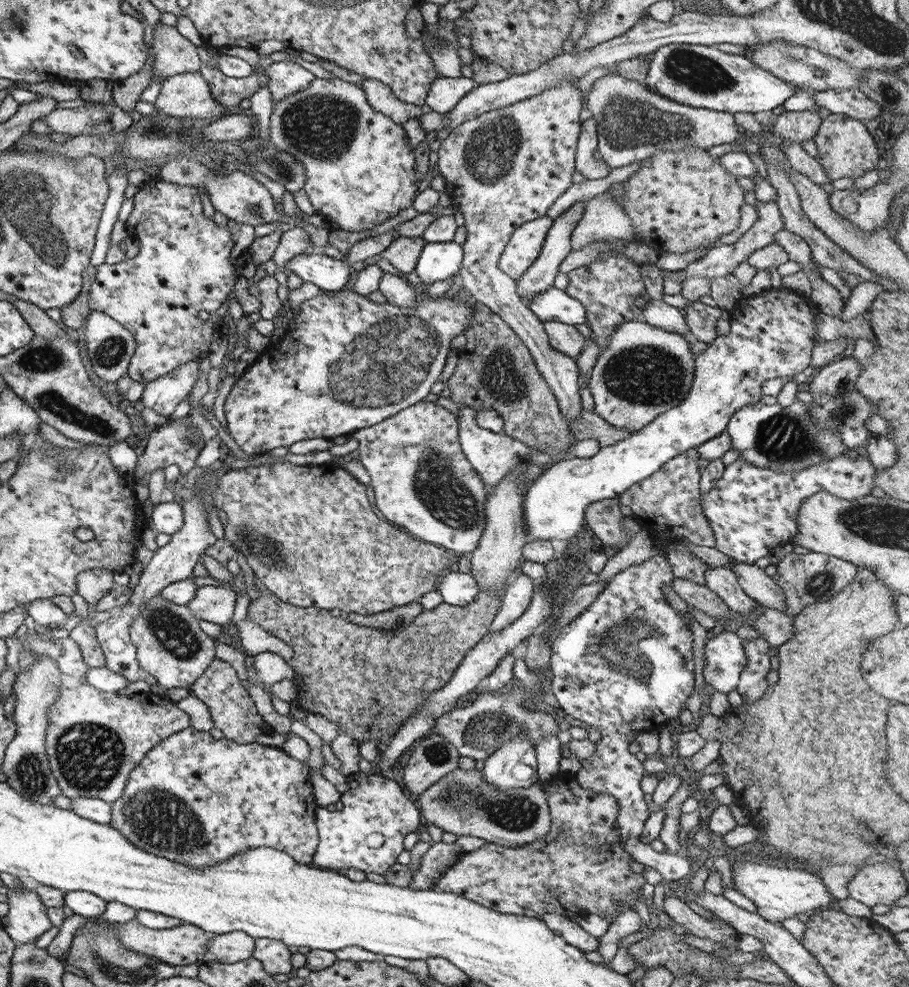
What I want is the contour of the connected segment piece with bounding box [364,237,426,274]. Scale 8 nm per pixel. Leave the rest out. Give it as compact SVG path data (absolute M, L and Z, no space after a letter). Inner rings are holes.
M400 237L395 239L384 252L364 261L365 267L376 265L378 260L385 258L401 273L411 273L422 253L425 241L421 237Z

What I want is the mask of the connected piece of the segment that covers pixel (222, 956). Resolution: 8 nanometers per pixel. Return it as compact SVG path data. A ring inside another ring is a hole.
M232 931L213 935L208 941L208 959L222 964L232 964L252 957L256 938L246 932Z

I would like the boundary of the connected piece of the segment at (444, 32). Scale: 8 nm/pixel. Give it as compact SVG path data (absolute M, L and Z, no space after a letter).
M440 19L421 32L424 52L430 56L436 72L441 77L462 77L462 59L458 55L458 26L450 19Z

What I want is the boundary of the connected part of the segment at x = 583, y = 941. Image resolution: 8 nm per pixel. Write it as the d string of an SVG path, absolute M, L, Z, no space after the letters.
M550 912L550 914L544 914L542 920L551 931L554 930L556 934L562 936L568 944L579 948L583 952L597 950L599 938L586 932L573 918L560 913Z

